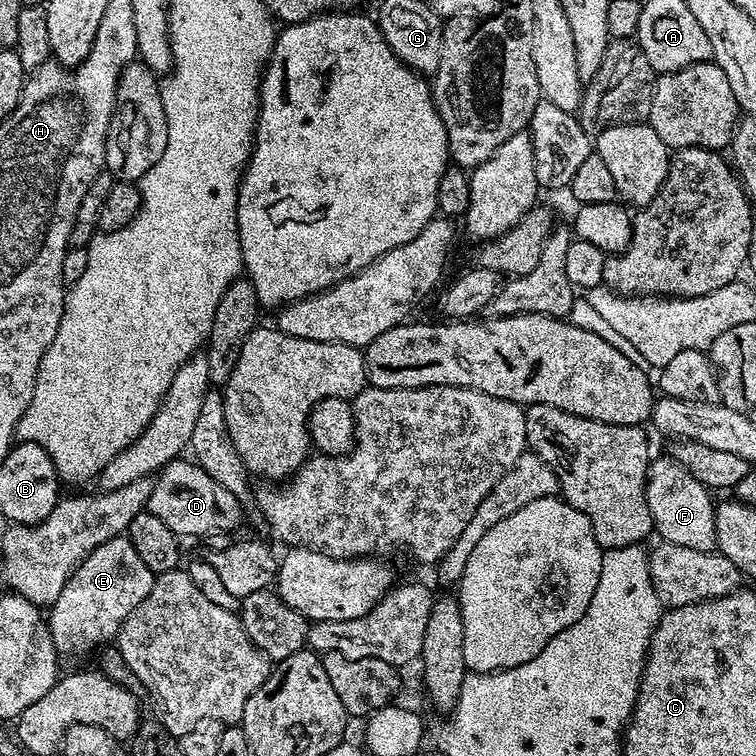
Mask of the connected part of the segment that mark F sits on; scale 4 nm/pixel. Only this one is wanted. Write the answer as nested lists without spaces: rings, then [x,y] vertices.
[[[675,458],[653,459],[648,466],[646,502],[650,506],[650,518],[655,535],[665,544],[690,546],[690,550],[711,552],[716,548],[716,504],[713,493],[694,478]]]

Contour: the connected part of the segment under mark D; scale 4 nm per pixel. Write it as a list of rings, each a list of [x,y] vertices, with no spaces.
[[[177,458],[161,468],[155,477],[153,492],[147,502],[147,511],[153,512],[178,538],[199,536],[205,538],[212,532],[231,533],[240,524],[244,512],[242,502],[226,486],[218,486],[206,470],[188,458]]]

